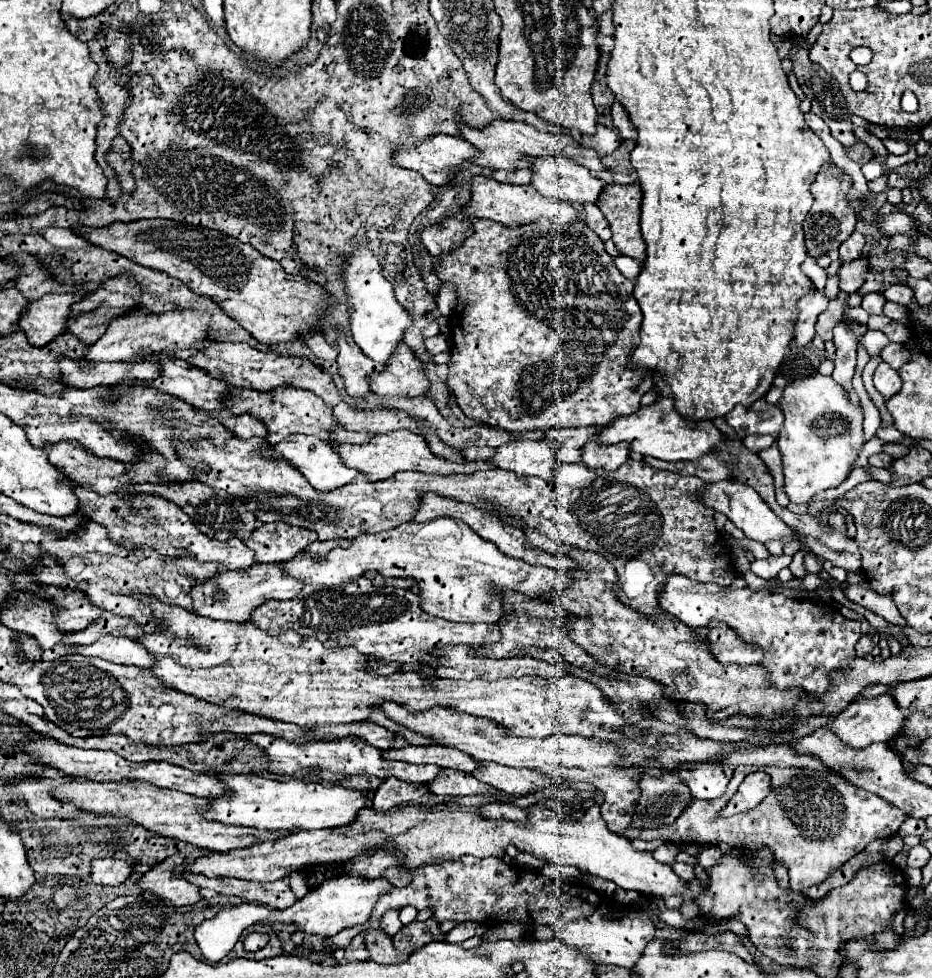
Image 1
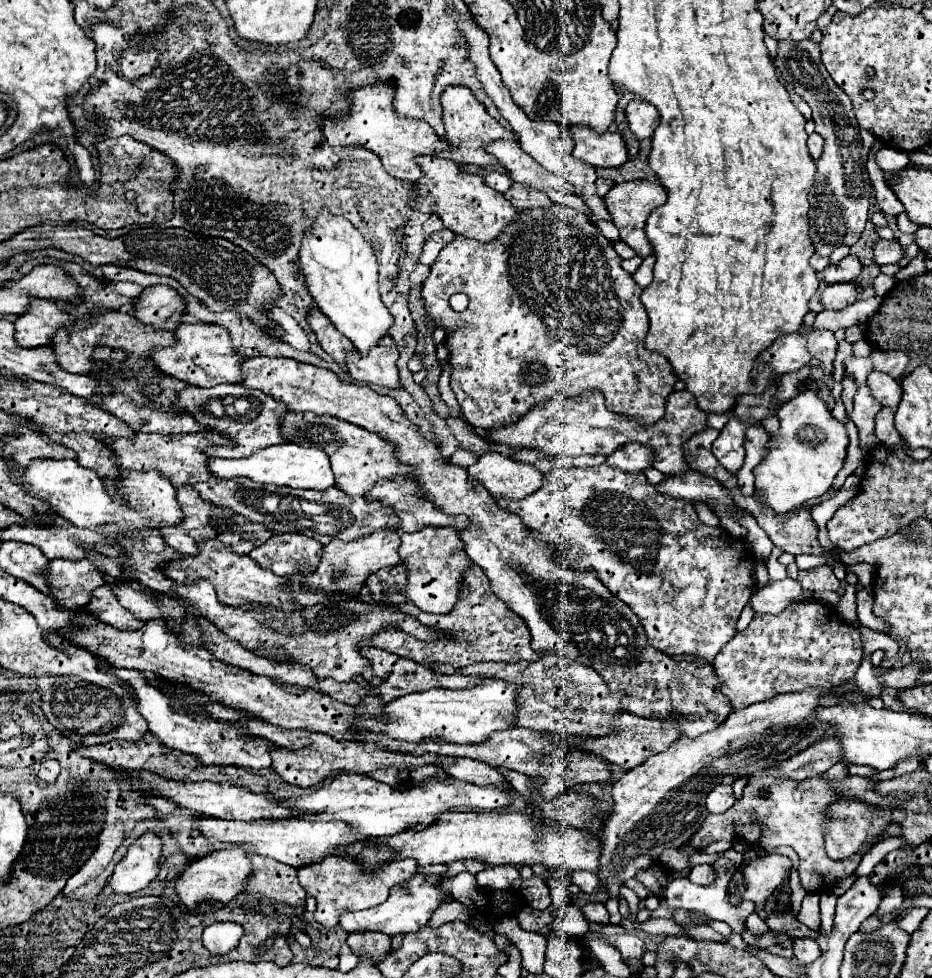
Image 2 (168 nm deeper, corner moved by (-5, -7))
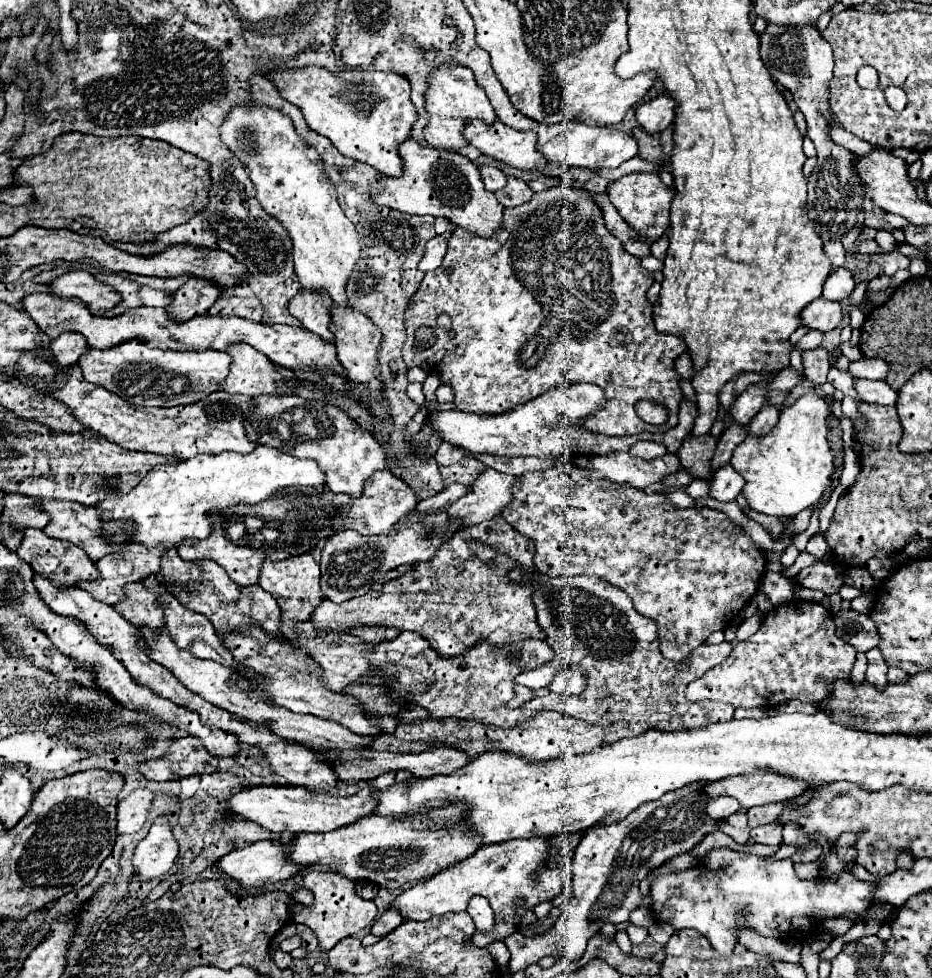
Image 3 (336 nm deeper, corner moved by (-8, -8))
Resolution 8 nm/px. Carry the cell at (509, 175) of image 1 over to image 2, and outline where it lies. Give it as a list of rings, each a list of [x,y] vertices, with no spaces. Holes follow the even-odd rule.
[[[490,172],[490,174],[486,174],[484,176],[484,182],[488,184],[488,186],[492,186],[494,190],[498,190],[498,192],[506,192],[510,186],[512,186],[512,176],[508,174],[508,172]]]

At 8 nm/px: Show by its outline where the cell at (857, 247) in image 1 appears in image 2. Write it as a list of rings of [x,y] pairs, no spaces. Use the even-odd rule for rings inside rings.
[[[850,254],[840,264],[828,266],[828,270],[824,270],[824,280],[828,284],[834,284],[834,282],[854,282],[856,276],[860,274],[860,270],[862,270],[862,264],[860,264],[858,256]]]

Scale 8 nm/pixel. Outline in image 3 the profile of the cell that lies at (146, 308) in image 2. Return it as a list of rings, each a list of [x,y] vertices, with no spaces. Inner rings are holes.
[[[191,277],[177,293],[173,293],[173,303],[167,311],[175,321],[187,321],[195,315],[205,315],[221,293],[223,289],[219,285],[207,279]]]

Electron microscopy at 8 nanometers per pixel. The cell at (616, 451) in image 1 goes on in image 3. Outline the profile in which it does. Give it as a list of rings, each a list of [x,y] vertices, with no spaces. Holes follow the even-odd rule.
[[[639,441],[629,451],[629,455],[635,455],[639,459],[657,459],[657,457],[663,457],[665,453],[667,453],[667,449],[655,441]]]

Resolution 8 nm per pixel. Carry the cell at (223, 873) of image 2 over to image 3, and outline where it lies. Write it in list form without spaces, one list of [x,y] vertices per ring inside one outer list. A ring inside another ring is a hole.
[[[257,841],[257,843],[251,843],[247,847],[233,849],[223,859],[219,859],[217,867],[223,873],[227,873],[229,877],[241,881],[247,889],[257,889],[257,887],[263,887],[267,883],[277,883],[281,879],[291,879],[297,873],[301,873],[303,869],[307,869],[309,865],[299,865],[291,859],[291,843],[283,845],[283,843],[275,843],[275,841]]]

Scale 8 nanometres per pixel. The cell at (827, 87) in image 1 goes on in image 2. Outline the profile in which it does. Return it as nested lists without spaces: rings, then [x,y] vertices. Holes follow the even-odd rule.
[[[780,42],[780,52],[774,66],[808,102],[816,122],[816,132],[826,140],[824,154],[816,162],[816,186],[810,196],[810,238],[820,256],[830,256],[838,246],[856,244],[866,226],[872,196],[872,182],[866,172],[866,160],[874,136],[858,126],[852,102],[826,72],[824,64],[820,62],[820,48],[816,42]]]

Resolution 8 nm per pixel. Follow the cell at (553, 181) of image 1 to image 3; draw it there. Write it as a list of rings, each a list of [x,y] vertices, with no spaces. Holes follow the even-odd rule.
[[[481,119],[465,123],[463,137],[469,145],[477,147],[481,153],[517,167],[517,169],[541,169],[547,165],[543,155],[535,149],[537,135],[533,131],[517,131],[495,119],[491,125]]]

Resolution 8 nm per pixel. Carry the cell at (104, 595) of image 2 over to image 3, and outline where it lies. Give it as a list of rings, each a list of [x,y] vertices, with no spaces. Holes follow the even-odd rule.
[[[143,583],[127,585],[127,599],[115,605],[129,623],[147,623],[147,627],[163,627],[165,613],[159,603],[161,593],[147,589]]]

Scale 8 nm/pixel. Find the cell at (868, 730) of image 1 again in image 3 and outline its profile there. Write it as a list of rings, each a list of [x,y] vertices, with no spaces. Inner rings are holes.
[[[773,771],[759,773],[759,775],[749,775],[747,779],[743,777],[731,777],[715,783],[707,783],[703,787],[703,793],[709,799],[729,795],[735,797],[741,807],[751,809],[757,805],[767,805],[767,803],[777,803],[777,801],[787,801],[797,797],[807,789],[805,783],[795,783],[793,779],[783,779],[781,775],[775,775]]]

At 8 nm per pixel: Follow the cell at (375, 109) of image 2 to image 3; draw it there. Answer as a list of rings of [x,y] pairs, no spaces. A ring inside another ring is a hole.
[[[307,65],[301,69],[273,69],[267,73],[267,79],[275,83],[281,97],[289,103],[297,105],[309,129],[325,135],[345,157],[351,157],[355,161],[367,163],[375,167],[381,175],[399,177],[403,173],[403,161],[399,159],[397,145],[403,143],[403,139],[409,139],[411,125],[415,123],[415,107],[409,99],[409,81],[405,77],[399,77],[395,73],[383,73],[383,71],[339,71],[331,73],[317,65]]]

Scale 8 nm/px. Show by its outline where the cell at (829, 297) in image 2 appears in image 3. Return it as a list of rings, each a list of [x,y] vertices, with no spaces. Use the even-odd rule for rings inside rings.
[[[819,297],[801,311],[801,327],[811,331],[831,331],[841,323],[841,303],[827,303]]]

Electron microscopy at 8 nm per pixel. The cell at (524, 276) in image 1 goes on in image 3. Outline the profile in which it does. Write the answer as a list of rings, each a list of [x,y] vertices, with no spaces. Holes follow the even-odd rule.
[[[557,185],[557,187],[549,187],[541,193],[533,193],[533,199],[519,205],[519,207],[509,207],[503,211],[503,223],[499,225],[499,229],[491,235],[491,237],[479,237],[473,235],[471,231],[463,229],[463,227],[455,227],[455,231],[451,233],[449,239],[449,251],[441,263],[441,267],[437,267],[431,273],[425,273],[417,293],[409,299],[407,309],[405,309],[405,329],[407,329],[407,339],[403,345],[403,361],[407,367],[419,367],[421,363],[427,363],[431,367],[431,371],[439,373],[441,383],[447,383],[453,393],[455,393],[455,407],[469,411],[469,413],[505,413],[511,411],[515,405],[527,403],[535,397],[539,397],[541,393],[555,389],[555,387],[563,387],[563,385],[575,385],[575,383],[595,383],[599,385],[605,392],[607,404],[596,413],[587,416],[581,422],[581,427],[586,430],[603,433],[603,435],[635,435],[639,431],[651,431],[651,433],[663,433],[675,427],[675,423],[679,421],[679,405],[683,401],[683,391],[679,387],[679,375],[675,371],[675,361],[679,359],[679,355],[683,351],[687,351],[687,347],[683,347],[683,339],[677,335],[669,335],[669,333],[661,333],[655,329],[653,323],[653,307],[647,303],[645,293],[647,289],[653,285],[653,275],[641,267],[641,261],[633,255],[629,255],[623,249],[623,243],[619,243],[619,239],[615,239],[605,223],[603,223],[603,213],[601,207],[591,199],[589,193],[585,193],[583,189],[575,189],[569,185]],[[445,313],[451,317],[451,329],[441,329],[437,325],[437,317]],[[639,399],[653,399],[661,405],[665,405],[669,409],[669,419],[663,425],[649,425],[645,423],[637,411],[635,411],[635,403]]]

